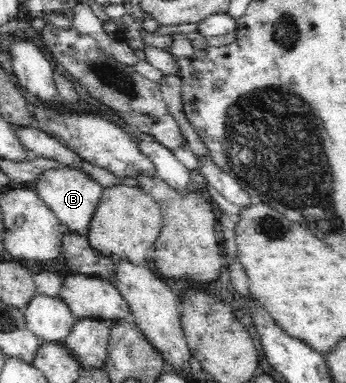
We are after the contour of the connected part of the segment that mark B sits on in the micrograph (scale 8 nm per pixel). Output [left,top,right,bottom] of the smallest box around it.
[31,164,104,237]

